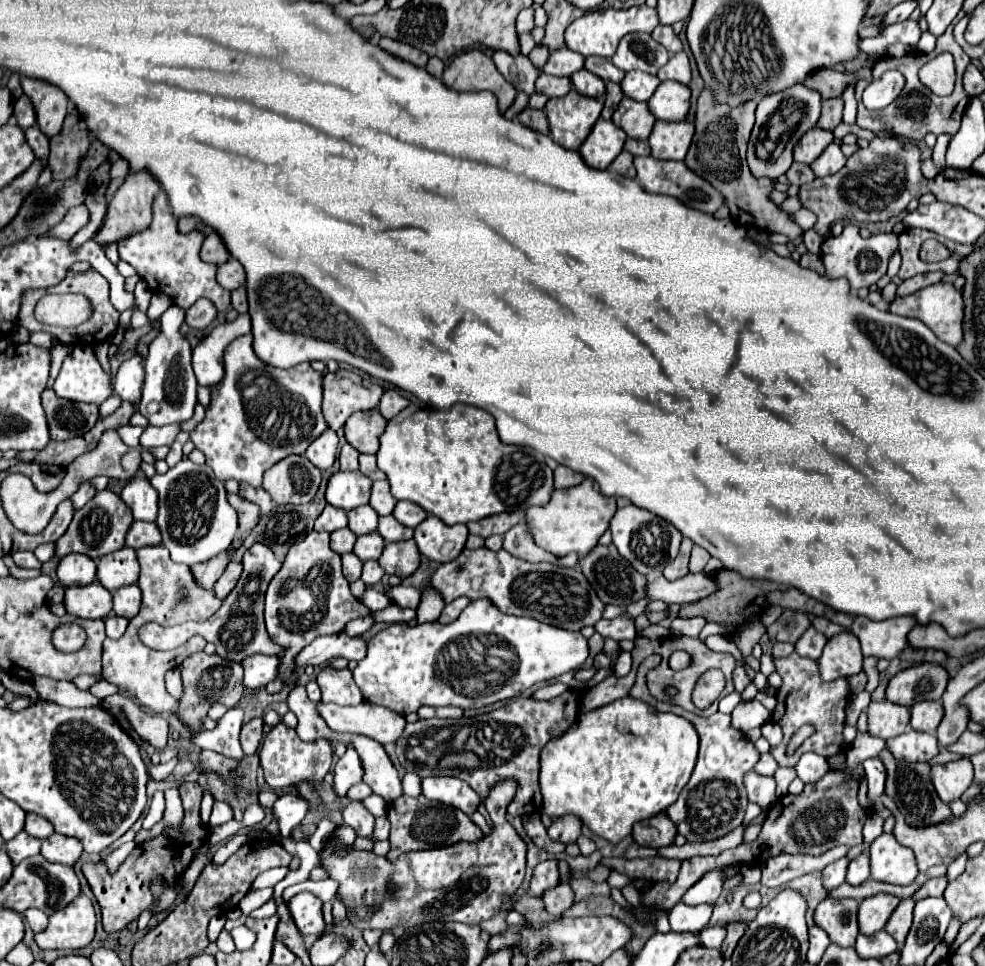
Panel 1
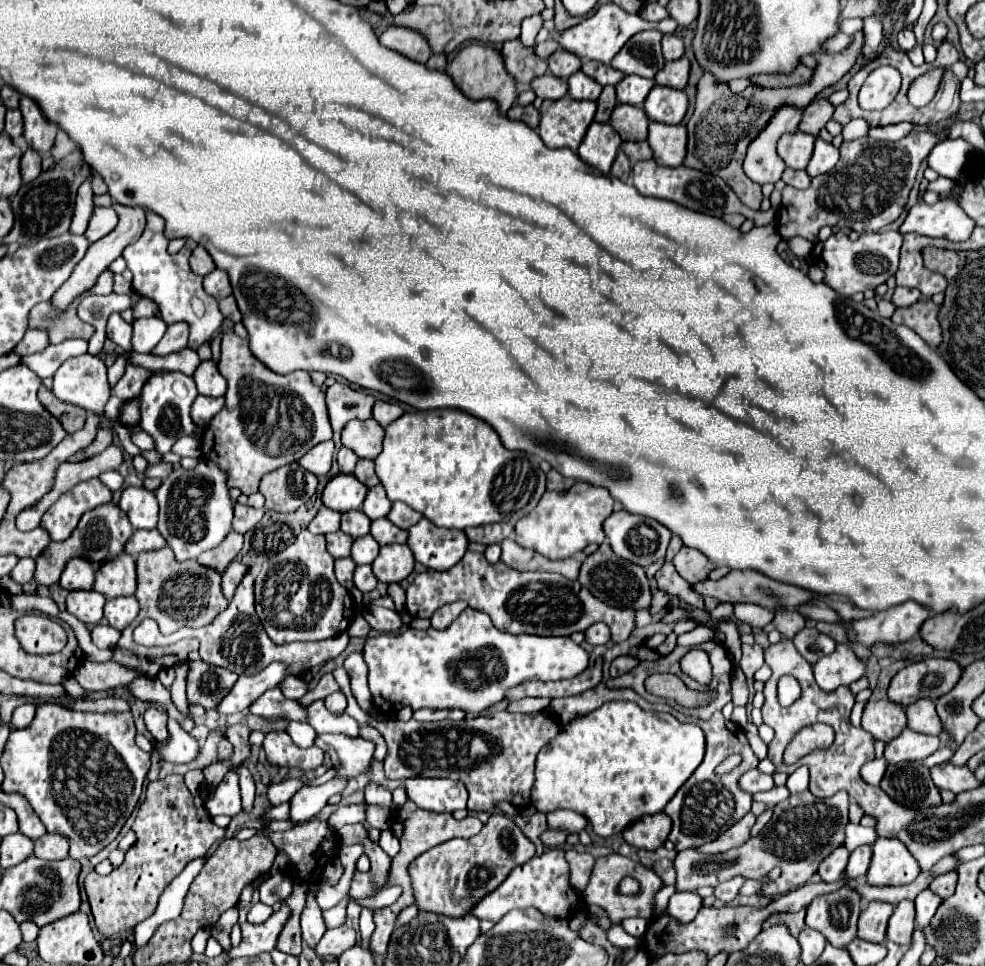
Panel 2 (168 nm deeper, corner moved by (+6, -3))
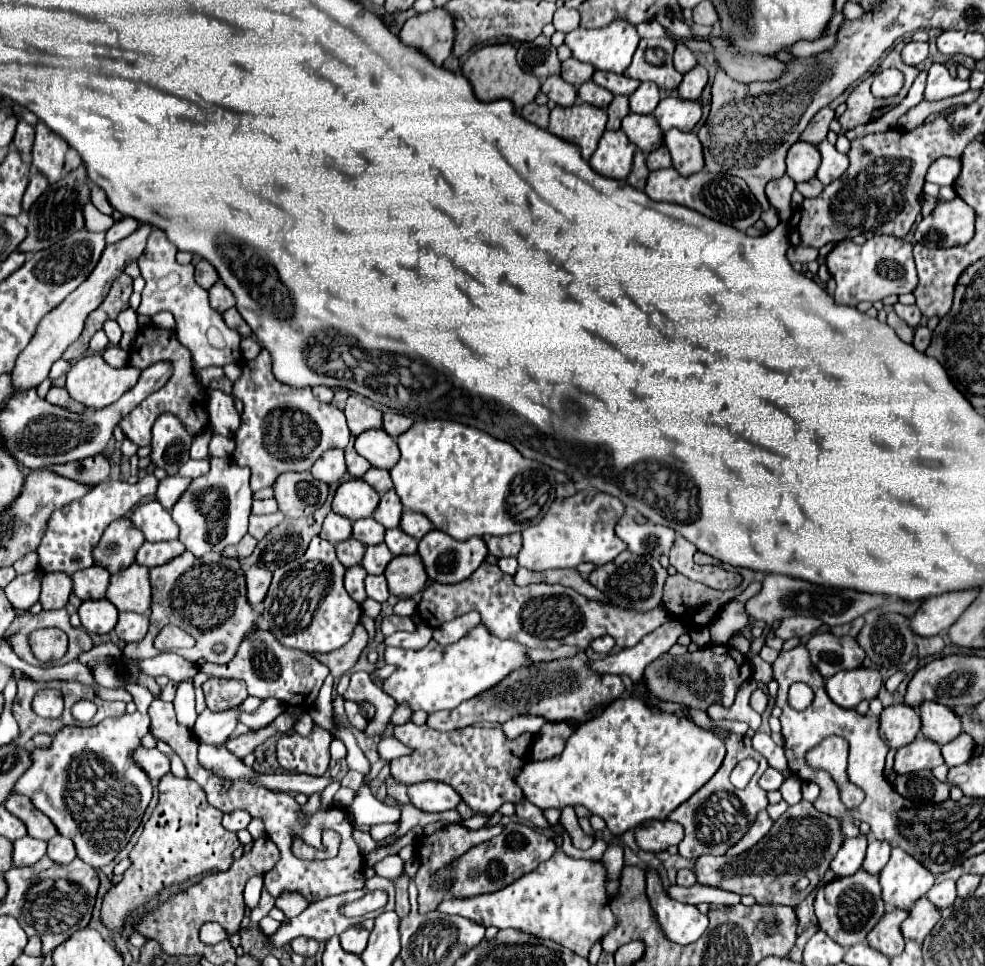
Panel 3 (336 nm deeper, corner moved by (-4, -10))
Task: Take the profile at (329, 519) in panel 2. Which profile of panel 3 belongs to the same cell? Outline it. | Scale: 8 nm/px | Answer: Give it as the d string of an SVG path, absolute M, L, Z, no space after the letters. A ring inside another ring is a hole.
M329 513L325 517L325 523L323 523L323 529L321 529L319 537L327 539L331 543L341 543L341 541L351 537L351 521L337 515L337 513Z

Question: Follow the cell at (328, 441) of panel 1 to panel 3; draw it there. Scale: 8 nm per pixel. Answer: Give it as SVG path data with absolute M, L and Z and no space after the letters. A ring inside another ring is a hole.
M329 449L325 451L311 467L311 473L315 479L325 481L325 483L335 483L343 477L345 473L345 459L341 449Z

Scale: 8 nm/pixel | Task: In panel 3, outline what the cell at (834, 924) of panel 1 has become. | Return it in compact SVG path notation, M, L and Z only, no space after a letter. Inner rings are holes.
M859 869L851 877L835 879L819 889L815 897L815 915L819 919L819 929L825 931L833 941L843 947L853 947L863 943L873 925L883 917L883 901L881 901L881 885L877 875L869 875L865 869Z

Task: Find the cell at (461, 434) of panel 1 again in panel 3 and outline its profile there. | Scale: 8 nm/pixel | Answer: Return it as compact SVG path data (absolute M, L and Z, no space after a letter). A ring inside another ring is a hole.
M418 419L397 437L397 445L401 459L389 473L403 507L427 515L435 529L455 539L523 531L555 501L551 467L525 459L511 443L457 421Z

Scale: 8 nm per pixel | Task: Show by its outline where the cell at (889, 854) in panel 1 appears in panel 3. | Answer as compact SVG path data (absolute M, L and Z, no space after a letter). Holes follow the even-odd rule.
M893 849L889 863L879 873L883 887L883 901L909 909L935 883L935 877L903 849Z

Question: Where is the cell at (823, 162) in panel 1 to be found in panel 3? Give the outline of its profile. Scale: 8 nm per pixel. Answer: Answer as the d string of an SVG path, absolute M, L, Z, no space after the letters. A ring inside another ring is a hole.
M821 141L819 143L819 151L821 151L821 167L817 171L817 179L823 185L829 185L833 179L839 179L847 167L849 167L849 159L845 153L839 153L835 149L835 145L831 145L829 141Z

